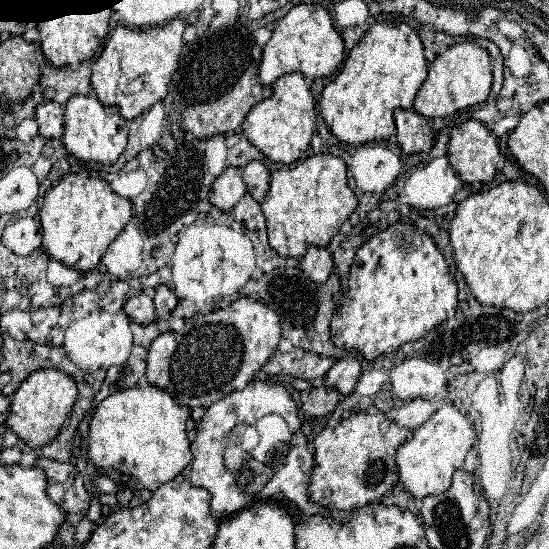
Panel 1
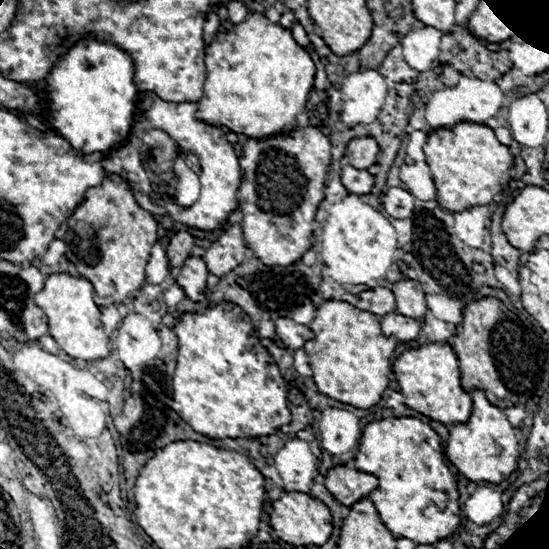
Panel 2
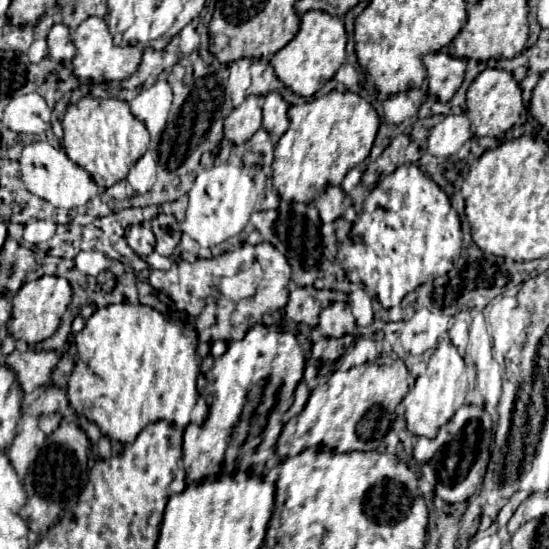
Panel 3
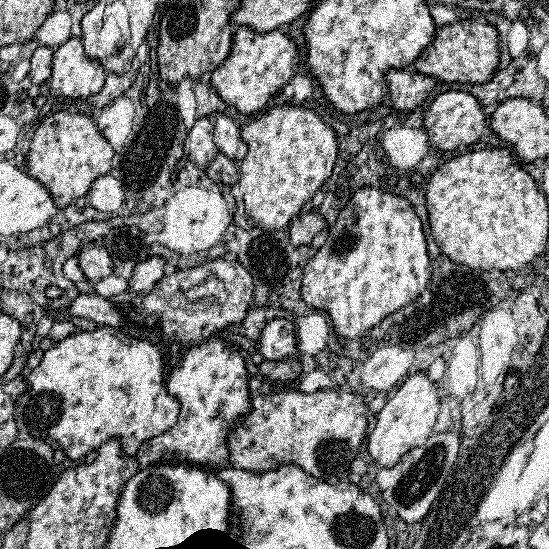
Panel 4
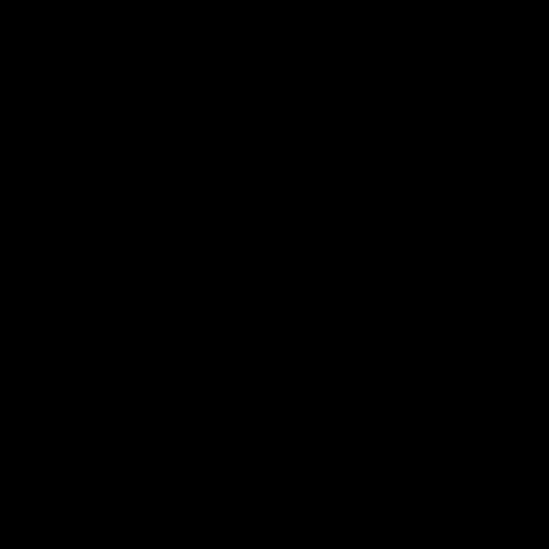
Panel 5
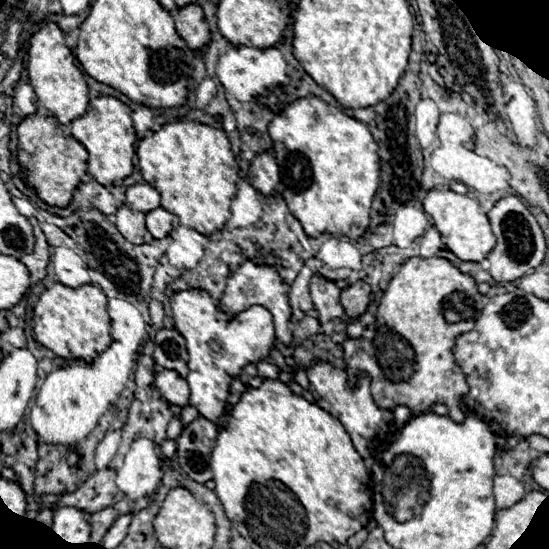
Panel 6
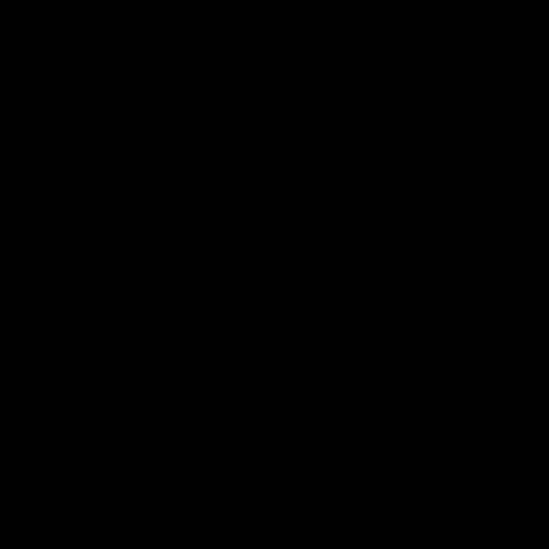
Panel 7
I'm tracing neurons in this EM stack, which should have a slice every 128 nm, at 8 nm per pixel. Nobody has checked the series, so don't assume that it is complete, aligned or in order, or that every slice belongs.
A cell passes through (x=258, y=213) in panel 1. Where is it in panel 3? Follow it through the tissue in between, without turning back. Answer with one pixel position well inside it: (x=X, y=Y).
(x=258, y=150)

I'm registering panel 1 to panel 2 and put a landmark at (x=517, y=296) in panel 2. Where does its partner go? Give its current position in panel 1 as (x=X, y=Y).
(x=165, y=97)

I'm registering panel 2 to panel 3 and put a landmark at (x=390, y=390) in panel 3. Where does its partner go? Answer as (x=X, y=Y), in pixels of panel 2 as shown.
(x=105, y=281)

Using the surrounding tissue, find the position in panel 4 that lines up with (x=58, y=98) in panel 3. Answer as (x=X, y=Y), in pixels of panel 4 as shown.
(x=29, y=122)

